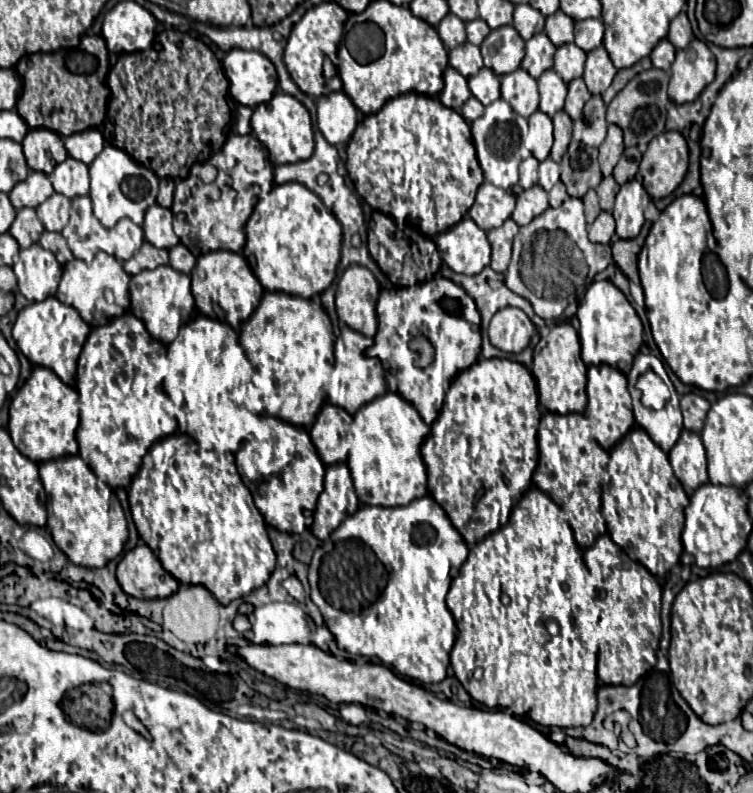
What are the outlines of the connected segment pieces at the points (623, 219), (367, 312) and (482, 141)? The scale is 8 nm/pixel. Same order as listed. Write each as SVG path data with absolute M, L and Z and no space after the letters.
M633 178L621 186L613 208L619 238L635 238L641 232L641 226L645 222L643 212L649 202L651 198L639 180Z
M349 266L335 294L339 318L353 330L373 338L377 332L375 304L379 296L379 284L365 266Z
M503 98L489 104L485 108L485 114L471 122L477 160L483 168L485 180L499 186L499 188L505 188L505 190L515 188L517 180L519 180L517 168L519 168L519 162L521 162L521 156L519 156L521 128L527 128L527 120L523 116L519 116L517 112L513 112L513 108Z

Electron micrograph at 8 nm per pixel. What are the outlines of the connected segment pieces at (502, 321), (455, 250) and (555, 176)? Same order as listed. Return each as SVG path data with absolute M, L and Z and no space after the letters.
M511 306L499 310L489 324L491 344L513 354L529 346L533 332L535 324L529 320L529 316L523 310Z
M465 216L449 232L441 232L435 238L437 250L447 266L461 274L479 274L491 256L491 246L485 232Z
M547 158L547 160L543 160L543 162L539 164L539 184L541 184L547 192L559 182L559 174L561 174L561 170L559 170L559 164L557 164L555 160Z

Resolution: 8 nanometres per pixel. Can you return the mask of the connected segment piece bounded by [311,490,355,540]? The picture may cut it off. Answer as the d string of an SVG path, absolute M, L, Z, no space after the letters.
M327 490L319 495L315 508L315 522L311 532L319 540L327 540L329 534L347 518L347 504L355 498L347 496L329 496Z

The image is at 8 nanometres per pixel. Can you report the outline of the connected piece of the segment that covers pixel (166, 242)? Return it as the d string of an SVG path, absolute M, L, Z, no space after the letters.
M159 204L147 208L143 220L143 232L145 240L157 248L169 250L175 244L179 244L179 238L173 232L173 214L169 208L161 208Z

